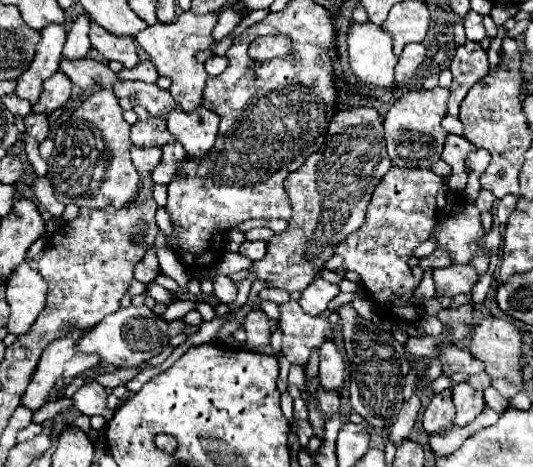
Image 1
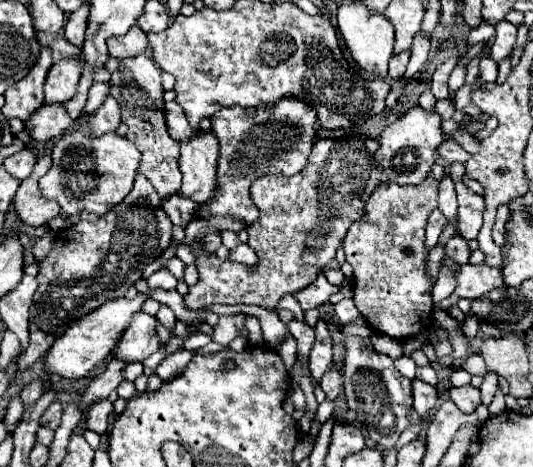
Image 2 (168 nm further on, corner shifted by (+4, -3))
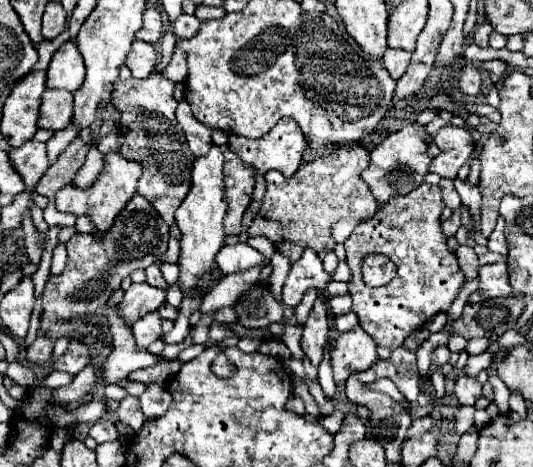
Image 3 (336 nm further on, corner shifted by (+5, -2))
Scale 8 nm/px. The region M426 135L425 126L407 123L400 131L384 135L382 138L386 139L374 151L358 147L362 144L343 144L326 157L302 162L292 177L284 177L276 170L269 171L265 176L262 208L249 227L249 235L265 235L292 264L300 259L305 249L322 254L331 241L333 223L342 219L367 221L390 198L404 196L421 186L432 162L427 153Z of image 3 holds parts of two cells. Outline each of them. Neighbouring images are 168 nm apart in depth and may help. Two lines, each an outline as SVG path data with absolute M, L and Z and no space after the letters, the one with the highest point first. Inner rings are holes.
M417 122L407 123L403 124L400 131L384 135L382 138L386 139L374 151L373 148L370 149L368 167L362 171L360 177L362 182L368 185L368 190L372 192L378 206L384 206L395 196L411 193L424 182L432 162L432 158L427 153L429 147L425 142L426 135L425 126Z
M343 144L326 157L302 162L292 177L284 177L276 170L269 171L265 176L262 208L249 227L249 235L265 235L276 245L276 250L294 264L305 249L312 249L318 254L325 252L326 245L331 241L331 226L338 220L364 222L371 219L379 206L360 177L368 167L370 152L368 148L358 147L361 145Z

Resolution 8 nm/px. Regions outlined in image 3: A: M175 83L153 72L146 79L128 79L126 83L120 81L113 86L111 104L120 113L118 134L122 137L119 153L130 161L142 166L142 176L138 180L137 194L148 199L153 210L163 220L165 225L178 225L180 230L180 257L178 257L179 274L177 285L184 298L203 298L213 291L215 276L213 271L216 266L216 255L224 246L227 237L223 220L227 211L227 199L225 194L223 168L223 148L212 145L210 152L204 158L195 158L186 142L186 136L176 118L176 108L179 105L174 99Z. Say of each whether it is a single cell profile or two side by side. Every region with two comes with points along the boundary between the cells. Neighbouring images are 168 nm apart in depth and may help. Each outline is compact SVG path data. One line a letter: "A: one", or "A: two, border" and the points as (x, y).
A: two, border (195, 158), (191, 168), (189, 190), (174, 211), (175, 223)

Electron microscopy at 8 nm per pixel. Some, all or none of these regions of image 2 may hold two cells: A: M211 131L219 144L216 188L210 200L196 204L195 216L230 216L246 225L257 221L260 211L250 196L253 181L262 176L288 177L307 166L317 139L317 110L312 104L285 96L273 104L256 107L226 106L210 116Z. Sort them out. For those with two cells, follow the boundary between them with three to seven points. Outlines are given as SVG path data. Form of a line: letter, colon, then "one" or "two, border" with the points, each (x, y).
A: one

